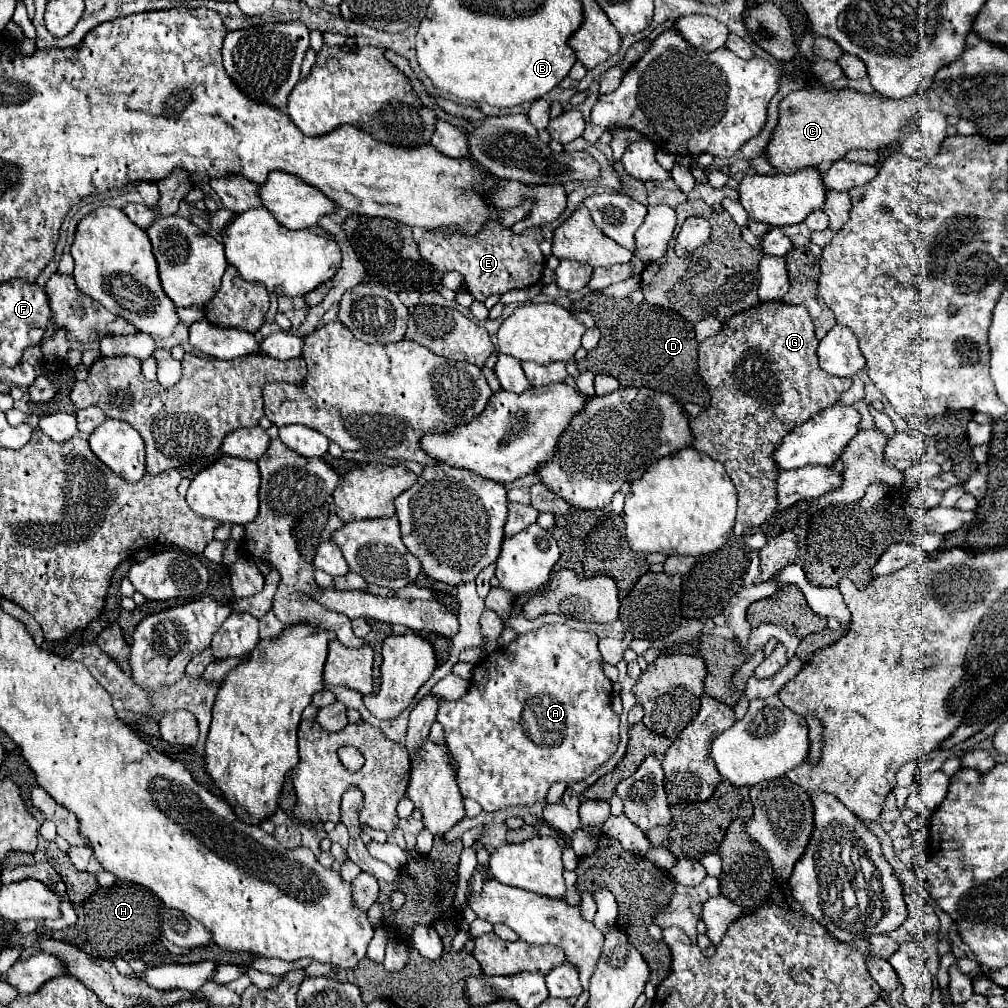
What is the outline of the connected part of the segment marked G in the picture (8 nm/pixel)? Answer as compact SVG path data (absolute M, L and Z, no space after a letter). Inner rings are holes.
M759 302L757 306L753 306L753 310L735 314L729 322L723 324L719 334L699 344L697 372L711 394L711 406L697 418L689 420L693 434L691 446L725 464L725 470L739 492L739 510L733 528L737 532L743 532L743 528L749 526L761 526L779 510L775 490L779 468L773 460L773 452L777 450L781 440L795 426L801 426L803 422L813 418L827 404L837 402L841 392L851 386L851 378L839 378L819 368L817 346L819 338L815 336L815 328L805 306L789 306L785 302Z

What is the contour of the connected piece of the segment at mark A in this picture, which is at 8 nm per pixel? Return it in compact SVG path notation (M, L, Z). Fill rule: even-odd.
M545 624L533 632L519 634L509 646L487 654L483 658L483 662L479 662L475 666L475 670L471 674L471 686L465 692L465 696L461 696L459 700L439 698L437 722L443 726L447 748L459 764L457 784L459 784L459 790L465 798L473 798L475 802L479 802L485 812L497 812L497 810L505 810L505 808L513 808L513 806L533 806L535 802L545 800L551 784L555 784L555 782L563 782L563 784L581 782L581 780L589 778L599 766L603 766L613 756L613 752L619 746L619 716L611 708L613 686L609 686L609 678L603 674L603 668L601 668L603 658L599 654L597 640L599 638L593 632L581 632L581 630L575 630L567 624Z

